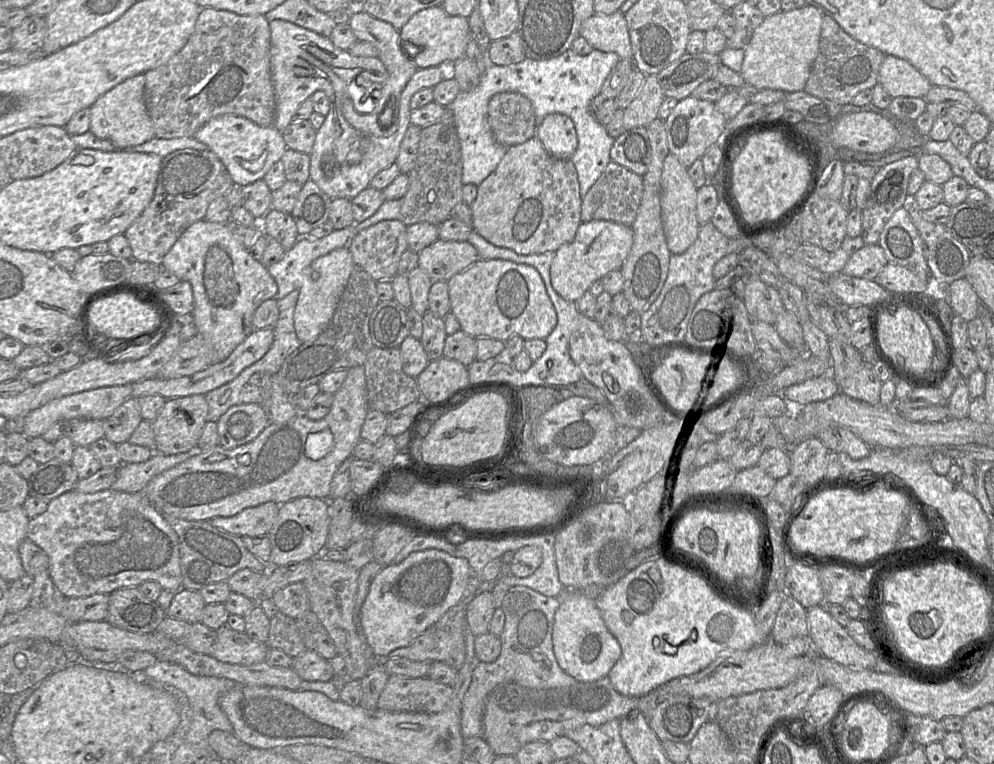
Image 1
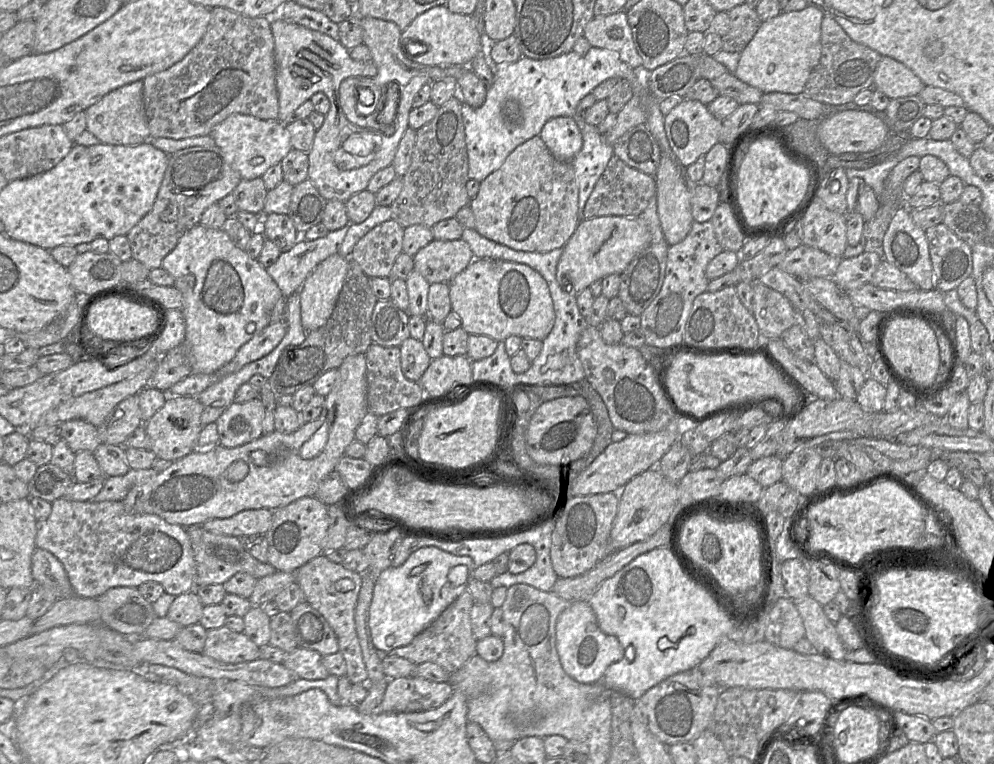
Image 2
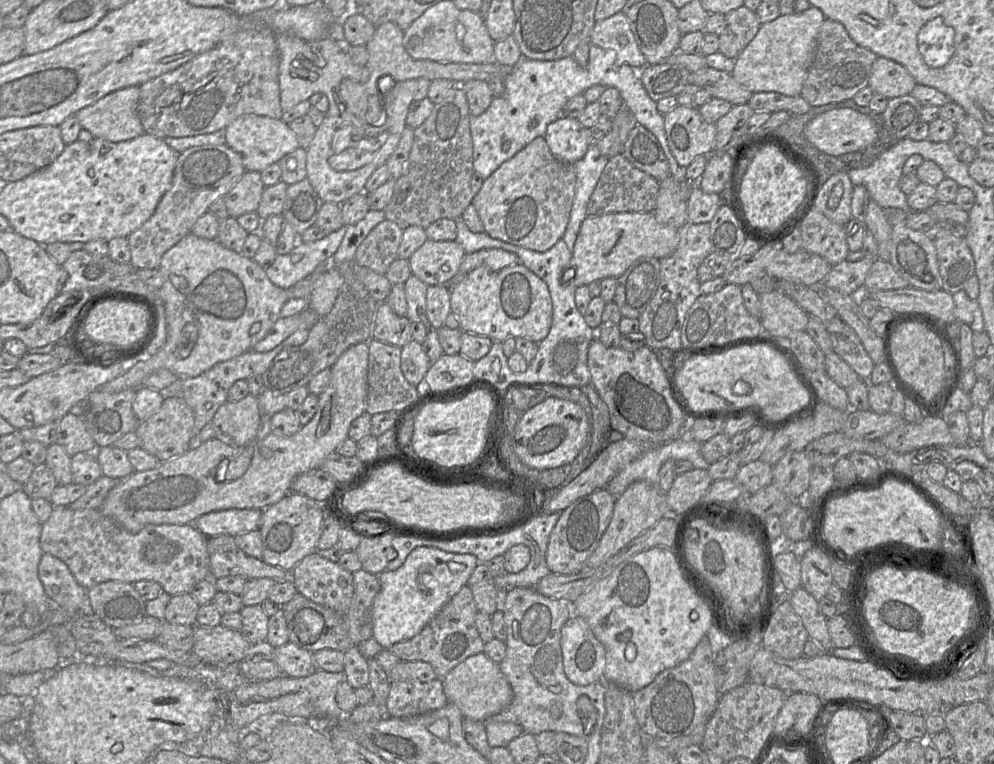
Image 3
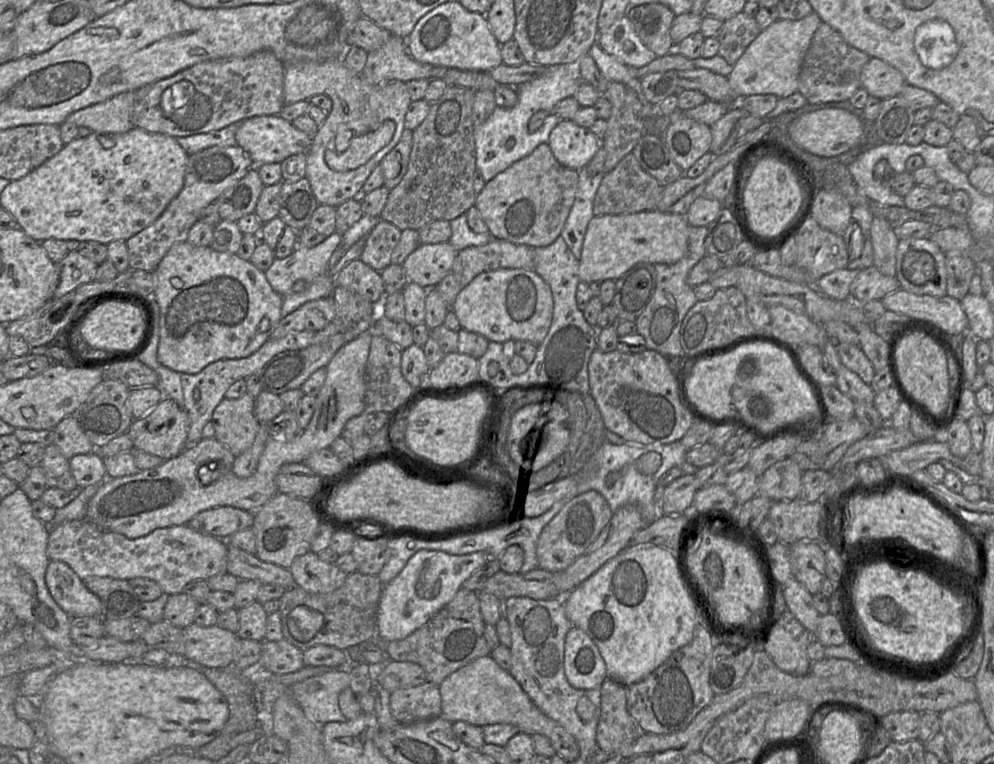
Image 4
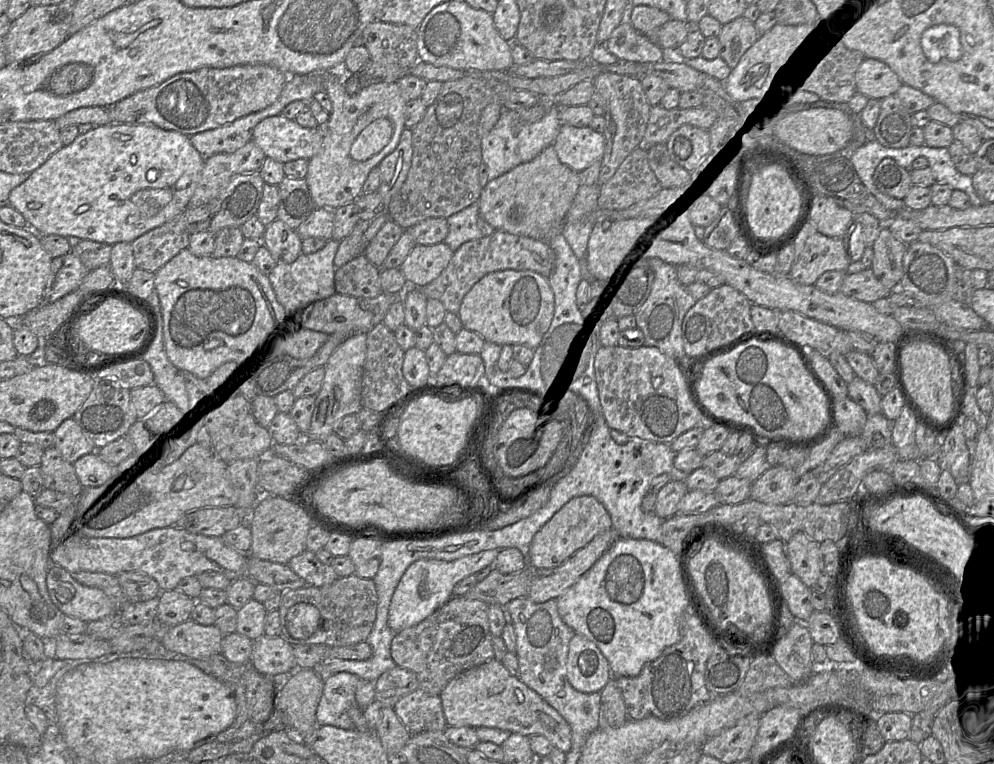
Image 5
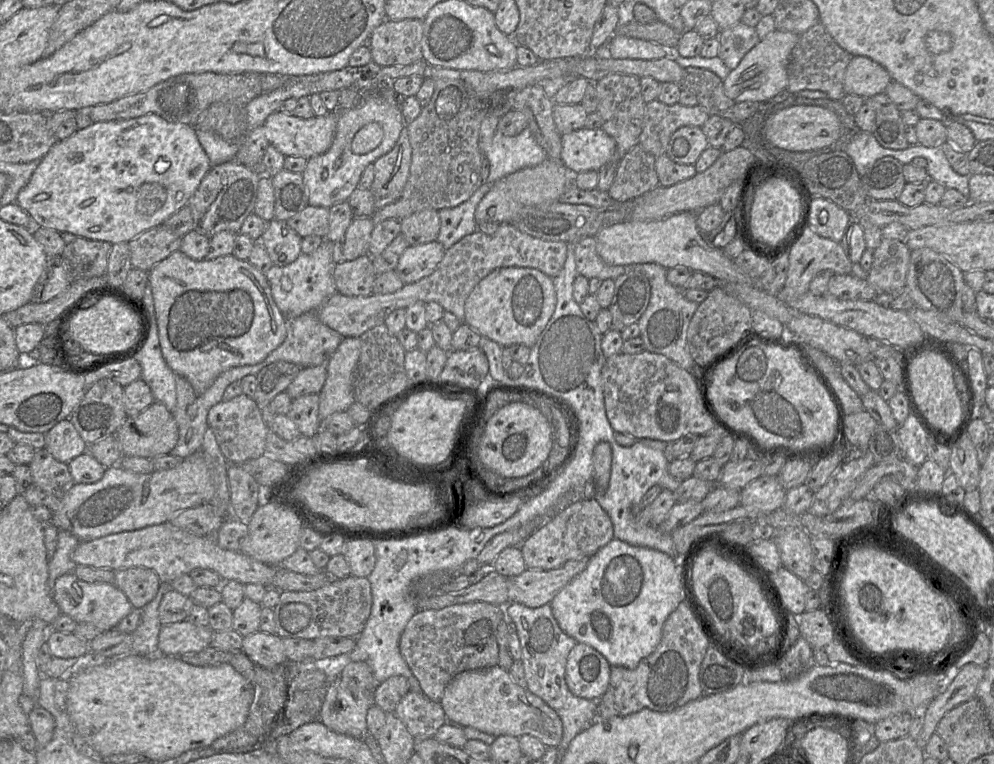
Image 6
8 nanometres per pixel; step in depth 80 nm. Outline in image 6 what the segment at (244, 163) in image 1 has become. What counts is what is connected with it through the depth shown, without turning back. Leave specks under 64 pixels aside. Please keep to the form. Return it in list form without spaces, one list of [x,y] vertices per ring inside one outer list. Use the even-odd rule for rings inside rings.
[[[277,111],[272,113],[263,124],[268,146],[273,146],[284,156],[303,157],[307,160],[329,150],[334,139],[337,126],[338,111],[328,112],[324,116],[304,119],[294,114]]]

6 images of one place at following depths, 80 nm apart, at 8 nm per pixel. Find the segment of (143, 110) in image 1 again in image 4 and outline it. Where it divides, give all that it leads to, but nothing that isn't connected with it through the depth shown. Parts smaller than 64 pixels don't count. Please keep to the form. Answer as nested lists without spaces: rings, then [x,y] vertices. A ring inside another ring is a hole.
[[[135,91],[123,92],[112,98],[93,104],[71,113],[65,120],[78,127],[87,127],[92,132],[99,134],[123,134],[130,131],[134,125],[131,121],[131,114],[135,100]]]

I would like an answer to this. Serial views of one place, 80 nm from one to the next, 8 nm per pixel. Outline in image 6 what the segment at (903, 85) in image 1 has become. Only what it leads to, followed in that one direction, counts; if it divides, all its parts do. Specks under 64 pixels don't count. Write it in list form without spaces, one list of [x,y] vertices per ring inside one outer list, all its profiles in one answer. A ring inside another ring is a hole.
[[[854,56],[844,75],[844,91],[864,99],[885,92],[892,81],[889,72],[879,63],[864,56]]]

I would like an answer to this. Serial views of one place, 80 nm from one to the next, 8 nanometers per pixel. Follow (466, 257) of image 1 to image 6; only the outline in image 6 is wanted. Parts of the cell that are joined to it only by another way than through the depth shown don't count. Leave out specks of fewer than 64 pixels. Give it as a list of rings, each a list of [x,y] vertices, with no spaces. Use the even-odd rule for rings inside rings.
[[[440,242],[409,246],[399,257],[396,273],[404,284],[411,284],[434,272],[445,255]]]

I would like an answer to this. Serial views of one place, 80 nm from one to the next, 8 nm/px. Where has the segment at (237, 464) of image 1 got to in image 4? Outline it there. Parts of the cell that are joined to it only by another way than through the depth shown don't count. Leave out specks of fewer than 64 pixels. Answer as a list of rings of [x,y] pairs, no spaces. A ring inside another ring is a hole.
[[[372,331],[361,333],[355,339],[353,339],[353,340],[349,341],[348,343],[346,343],[345,345],[343,345],[335,353],[335,355],[332,357],[330,362],[325,367],[326,368],[326,378],[325,378],[325,381],[324,381],[322,388],[320,389],[317,396],[315,397],[315,410],[314,410],[313,416],[312,416],[309,424],[307,425],[307,427],[302,430],[301,434],[298,437],[296,437],[295,439],[288,441],[288,442],[281,442],[281,441],[269,438],[268,441],[266,442],[265,447],[263,449],[263,452],[259,458],[257,468],[251,476],[249,476],[247,478],[239,478],[233,474],[231,469],[232,469],[232,464],[235,460],[235,456],[223,444],[221,444],[218,440],[216,440],[216,438],[213,437],[213,438],[208,438],[208,439],[201,439],[196,444],[194,444],[192,446],[187,446],[177,456],[175,456],[171,459],[165,460],[161,465],[159,465],[157,467],[147,469],[147,470],[138,471],[136,474],[129,475],[129,476],[123,476],[123,477],[118,477],[118,478],[106,478],[105,481],[99,485],[98,491],[90,499],[90,501],[88,503],[87,512],[86,512],[86,519],[88,519],[90,522],[94,523],[95,525],[97,525],[98,527],[100,527],[104,530],[120,533],[130,539],[135,539],[135,538],[146,536],[158,528],[165,528],[165,527],[170,527],[170,526],[178,526],[178,525],[188,524],[188,522],[198,513],[205,511],[205,510],[208,510],[208,509],[211,509],[211,508],[215,508],[215,507],[231,506],[231,507],[235,507],[238,509],[251,511],[251,512],[257,511],[270,498],[272,498],[275,494],[278,493],[278,489],[276,486],[276,476],[277,476],[280,468],[284,464],[302,463],[312,452],[319,450],[319,449],[322,449],[322,448],[328,448],[330,446],[330,444],[336,438],[341,436],[344,425],[346,424],[346,422],[350,418],[364,413],[364,411],[365,411],[365,367],[366,367],[368,355],[369,355],[371,339],[372,339]],[[204,465],[208,465],[210,467],[209,469],[211,470],[212,474],[214,474],[214,470],[216,468],[219,468],[219,471],[220,471],[220,477],[208,485],[203,485],[198,478],[198,471]]]

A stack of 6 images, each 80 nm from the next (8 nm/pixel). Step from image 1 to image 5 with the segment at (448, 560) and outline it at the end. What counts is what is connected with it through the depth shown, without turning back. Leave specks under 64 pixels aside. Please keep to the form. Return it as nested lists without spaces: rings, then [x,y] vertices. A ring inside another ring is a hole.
[[[491,549],[454,561],[419,559],[410,564],[391,598],[388,611],[389,627],[396,633],[423,621],[452,597],[456,583],[487,566],[494,566],[498,553],[499,550]]]

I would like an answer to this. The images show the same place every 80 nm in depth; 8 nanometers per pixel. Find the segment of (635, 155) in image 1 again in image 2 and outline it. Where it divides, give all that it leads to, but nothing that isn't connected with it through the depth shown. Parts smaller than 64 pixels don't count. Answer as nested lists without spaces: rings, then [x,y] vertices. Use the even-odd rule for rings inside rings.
[[[640,124],[627,131],[613,144],[613,155],[628,166],[655,176],[661,150],[646,124]]]

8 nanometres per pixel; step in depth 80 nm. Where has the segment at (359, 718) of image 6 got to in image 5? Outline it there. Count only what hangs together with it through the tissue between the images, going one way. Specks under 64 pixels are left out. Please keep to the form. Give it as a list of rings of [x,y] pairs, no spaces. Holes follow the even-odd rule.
[[[338,672],[324,680],[323,693],[316,710],[318,725],[355,729],[348,710],[357,705],[355,693],[359,681],[357,675],[349,672]]]

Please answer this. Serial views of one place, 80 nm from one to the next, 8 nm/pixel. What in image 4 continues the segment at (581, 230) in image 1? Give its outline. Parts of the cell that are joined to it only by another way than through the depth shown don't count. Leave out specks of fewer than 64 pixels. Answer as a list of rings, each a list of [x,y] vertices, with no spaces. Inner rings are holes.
[[[657,210],[594,216],[588,223],[579,259],[580,281],[616,280],[640,262],[674,264],[688,251],[689,223],[685,215]]]

